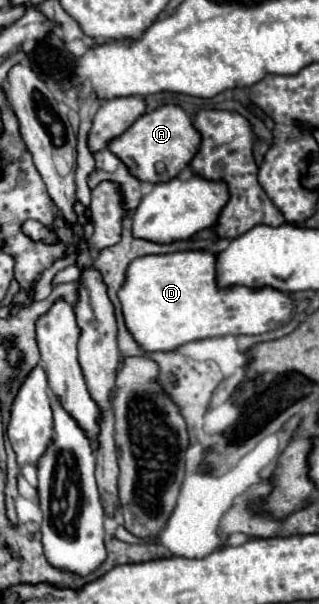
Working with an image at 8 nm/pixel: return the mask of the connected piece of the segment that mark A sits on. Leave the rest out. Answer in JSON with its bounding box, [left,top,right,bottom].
[108,105,200,183]

